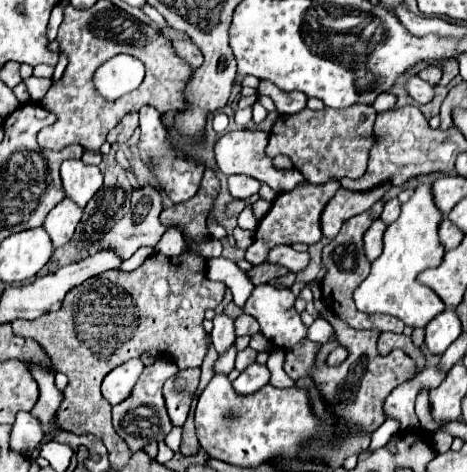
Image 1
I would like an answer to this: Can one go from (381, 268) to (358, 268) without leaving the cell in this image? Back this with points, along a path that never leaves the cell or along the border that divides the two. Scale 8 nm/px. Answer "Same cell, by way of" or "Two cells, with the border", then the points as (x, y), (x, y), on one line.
Two cells, with the border (371, 262), (370, 274), (358, 285), (353, 294), (353, 300), (358, 311), (369, 314), (393, 315), (401, 319), (405, 326)

